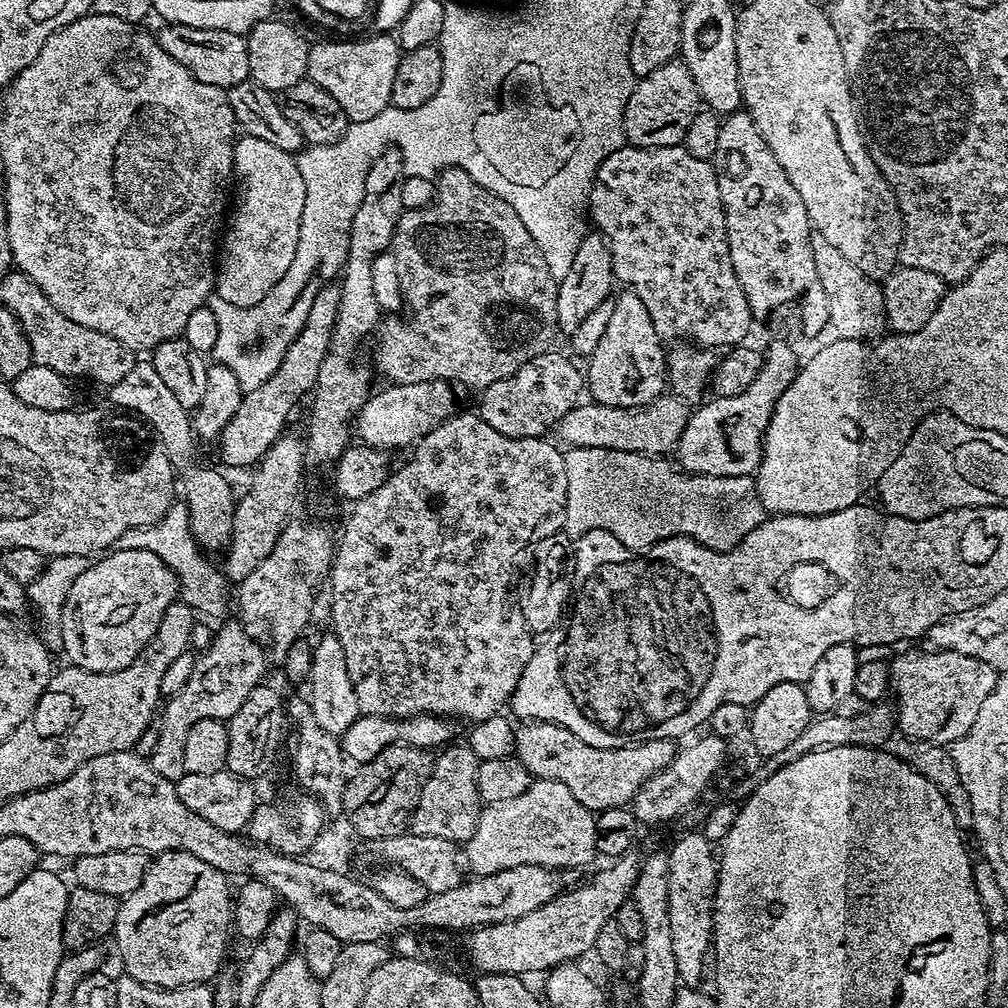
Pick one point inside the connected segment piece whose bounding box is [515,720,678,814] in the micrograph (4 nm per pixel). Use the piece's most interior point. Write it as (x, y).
(603, 779)

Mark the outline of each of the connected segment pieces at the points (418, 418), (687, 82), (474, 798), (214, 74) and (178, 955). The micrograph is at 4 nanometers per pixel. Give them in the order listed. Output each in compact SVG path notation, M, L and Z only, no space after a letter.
M427 380L426 382L418 382L417 384L397 384L393 383L392 388L384 388L370 396L364 408L360 411L360 415L354 421L354 432L357 437L361 436L363 443L369 448L382 448L385 450L393 450L392 448L404 448L415 445L420 437L425 436L430 430L447 420L453 415L456 400L452 397L454 391L451 383L442 380Z
M683 59L671 60L666 66L658 66L654 74L637 79L624 111L624 139L634 148L683 145L690 122L701 110L702 99L694 74L690 74Z
M467 743L455 744L445 747L435 757L430 778L426 778L416 809L410 817L410 832L413 836L466 842L478 826L482 811L482 801L478 794L478 766L481 761Z
M165 23L164 29L158 32L158 39L162 47L176 62L182 62L198 82L206 82L215 88L225 90L238 86L250 77L250 54L248 53L247 39L241 33L230 30L202 30L194 26L182 26L181 24Z
M189 852L159 853L149 863L138 890L134 890L130 895L120 900L120 909L118 910L118 918L114 929L114 941L116 940L116 948L120 951L120 960L124 963L123 971L127 976L137 980L139 984L147 984L149 988L185 988L191 984L208 984L215 981L225 967L224 951L228 948L228 928L230 932L234 924L232 918L234 892L233 889L228 889L228 884L230 884L229 877L218 870L214 870L214 866L202 862L202 858L194 858L194 854Z

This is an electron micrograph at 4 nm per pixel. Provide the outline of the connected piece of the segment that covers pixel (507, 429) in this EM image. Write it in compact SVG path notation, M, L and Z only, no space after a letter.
M556 350L544 352L538 358L534 358L530 362L526 362L526 366L522 366L514 374L510 374L510 378L502 378L502 382L494 382L494 386L483 389L479 393L480 408L478 407L478 415L486 421L490 426L494 426L494 430L498 430L500 434L507 436L539 436L541 438L549 435L548 431L555 429L563 416L570 414L570 410L574 410L577 404L581 403L582 397L586 392L586 380L580 372L567 360L564 356L559 356Z

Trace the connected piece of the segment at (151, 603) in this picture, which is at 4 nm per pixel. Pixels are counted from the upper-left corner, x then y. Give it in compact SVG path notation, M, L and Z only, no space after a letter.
M123 548L101 555L74 583L58 623L60 640L68 655L67 663L87 672L117 672L130 666L152 640L152 635L177 596L178 576L158 554Z

